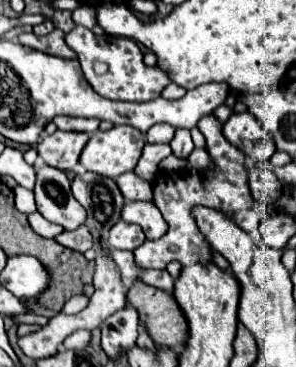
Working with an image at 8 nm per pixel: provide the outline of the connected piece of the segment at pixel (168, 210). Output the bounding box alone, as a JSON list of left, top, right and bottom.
[135,113,267,269]

